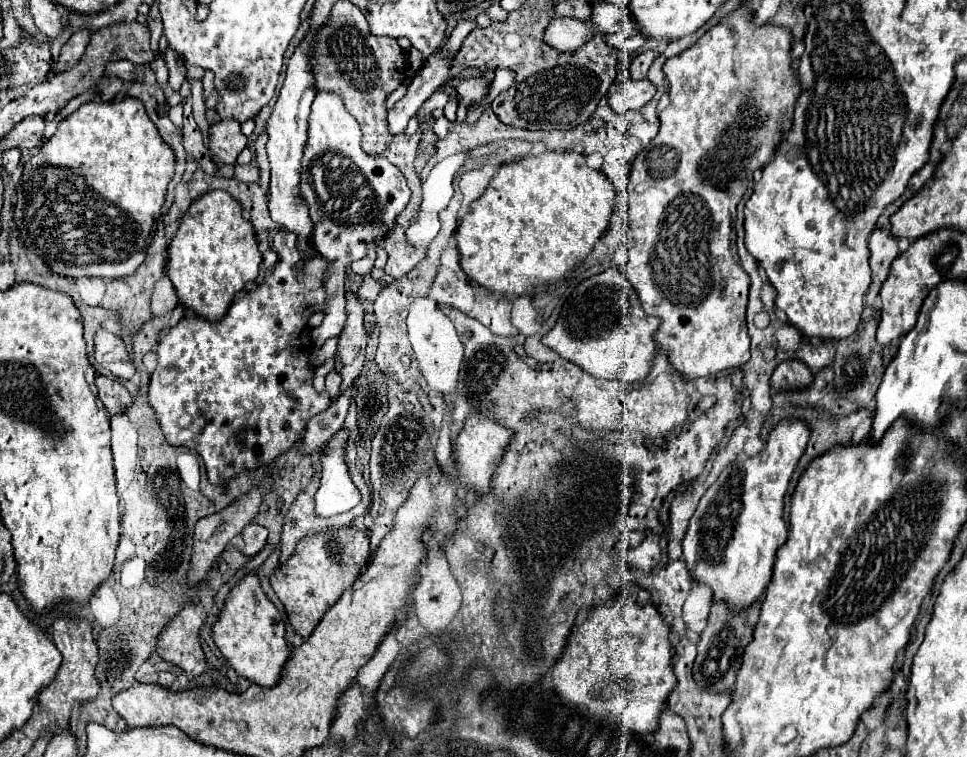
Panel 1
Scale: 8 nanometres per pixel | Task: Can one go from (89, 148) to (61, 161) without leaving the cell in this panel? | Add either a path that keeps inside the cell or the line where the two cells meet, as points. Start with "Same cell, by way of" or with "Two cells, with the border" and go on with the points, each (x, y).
Same cell, by way of (75, 152)

